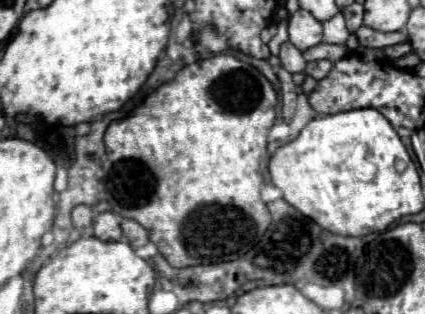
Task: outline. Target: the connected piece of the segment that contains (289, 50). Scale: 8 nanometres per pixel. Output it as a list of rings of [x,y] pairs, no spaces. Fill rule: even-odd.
[[[285,42],[281,46],[281,52],[279,52],[279,58],[281,58],[281,66],[287,70],[287,72],[303,72],[307,62],[301,54],[301,50],[297,50],[291,42]]]

